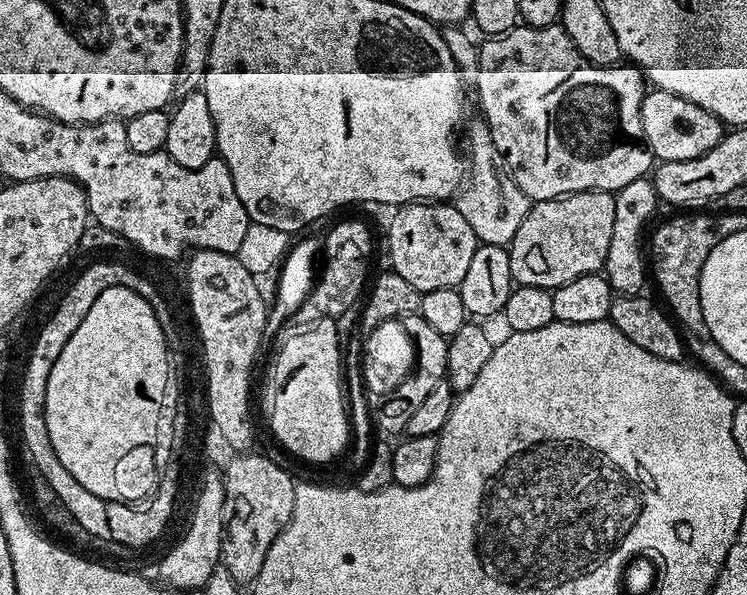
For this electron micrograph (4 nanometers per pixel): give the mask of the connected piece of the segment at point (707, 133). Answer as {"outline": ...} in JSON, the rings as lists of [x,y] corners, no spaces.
{"outline":[[[659,90],[645,91],[642,102],[642,130],[644,142],[657,161],[689,160],[698,158],[714,146],[726,135],[726,125],[710,110],[702,110],[694,102],[682,98],[678,94],[670,94]]]}

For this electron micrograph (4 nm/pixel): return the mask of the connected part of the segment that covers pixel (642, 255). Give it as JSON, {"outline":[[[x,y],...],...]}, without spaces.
{"outline":[[[648,178],[630,182],[627,186],[622,186],[620,192],[615,193],[614,230],[611,231],[610,248],[606,253],[602,269],[603,275],[608,277],[613,293],[621,296],[638,296],[645,291],[646,232],[644,236],[644,223],[655,214],[656,204],[658,205],[656,187]]]}

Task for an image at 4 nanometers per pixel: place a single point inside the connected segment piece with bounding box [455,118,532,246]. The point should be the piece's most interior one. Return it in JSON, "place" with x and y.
{"place":[496,207]}

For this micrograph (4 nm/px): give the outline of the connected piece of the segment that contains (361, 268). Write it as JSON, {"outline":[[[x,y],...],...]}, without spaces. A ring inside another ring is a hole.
{"outline":[[[340,220],[328,236],[323,237],[322,263],[315,277],[315,284],[309,290],[307,298],[285,322],[283,335],[293,336],[311,328],[313,324],[331,321],[332,316],[340,316],[348,312],[365,295],[369,283],[368,267],[372,264],[372,232],[360,220]],[[361,295],[361,296],[360,296]],[[360,296],[360,297],[359,297]]]}

